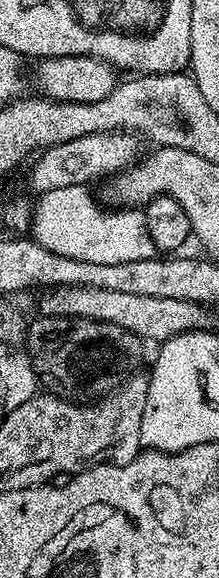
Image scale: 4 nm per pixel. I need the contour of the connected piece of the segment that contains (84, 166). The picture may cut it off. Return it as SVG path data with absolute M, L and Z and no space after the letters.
M99 132L86 134L86 138L74 138L70 142L55 144L52 148L43 149L31 161L33 164L28 172L28 184L36 194L62 190L62 186L91 185L91 180L96 180L107 172L116 174L135 165L138 159L136 143L137 137L131 132Z

